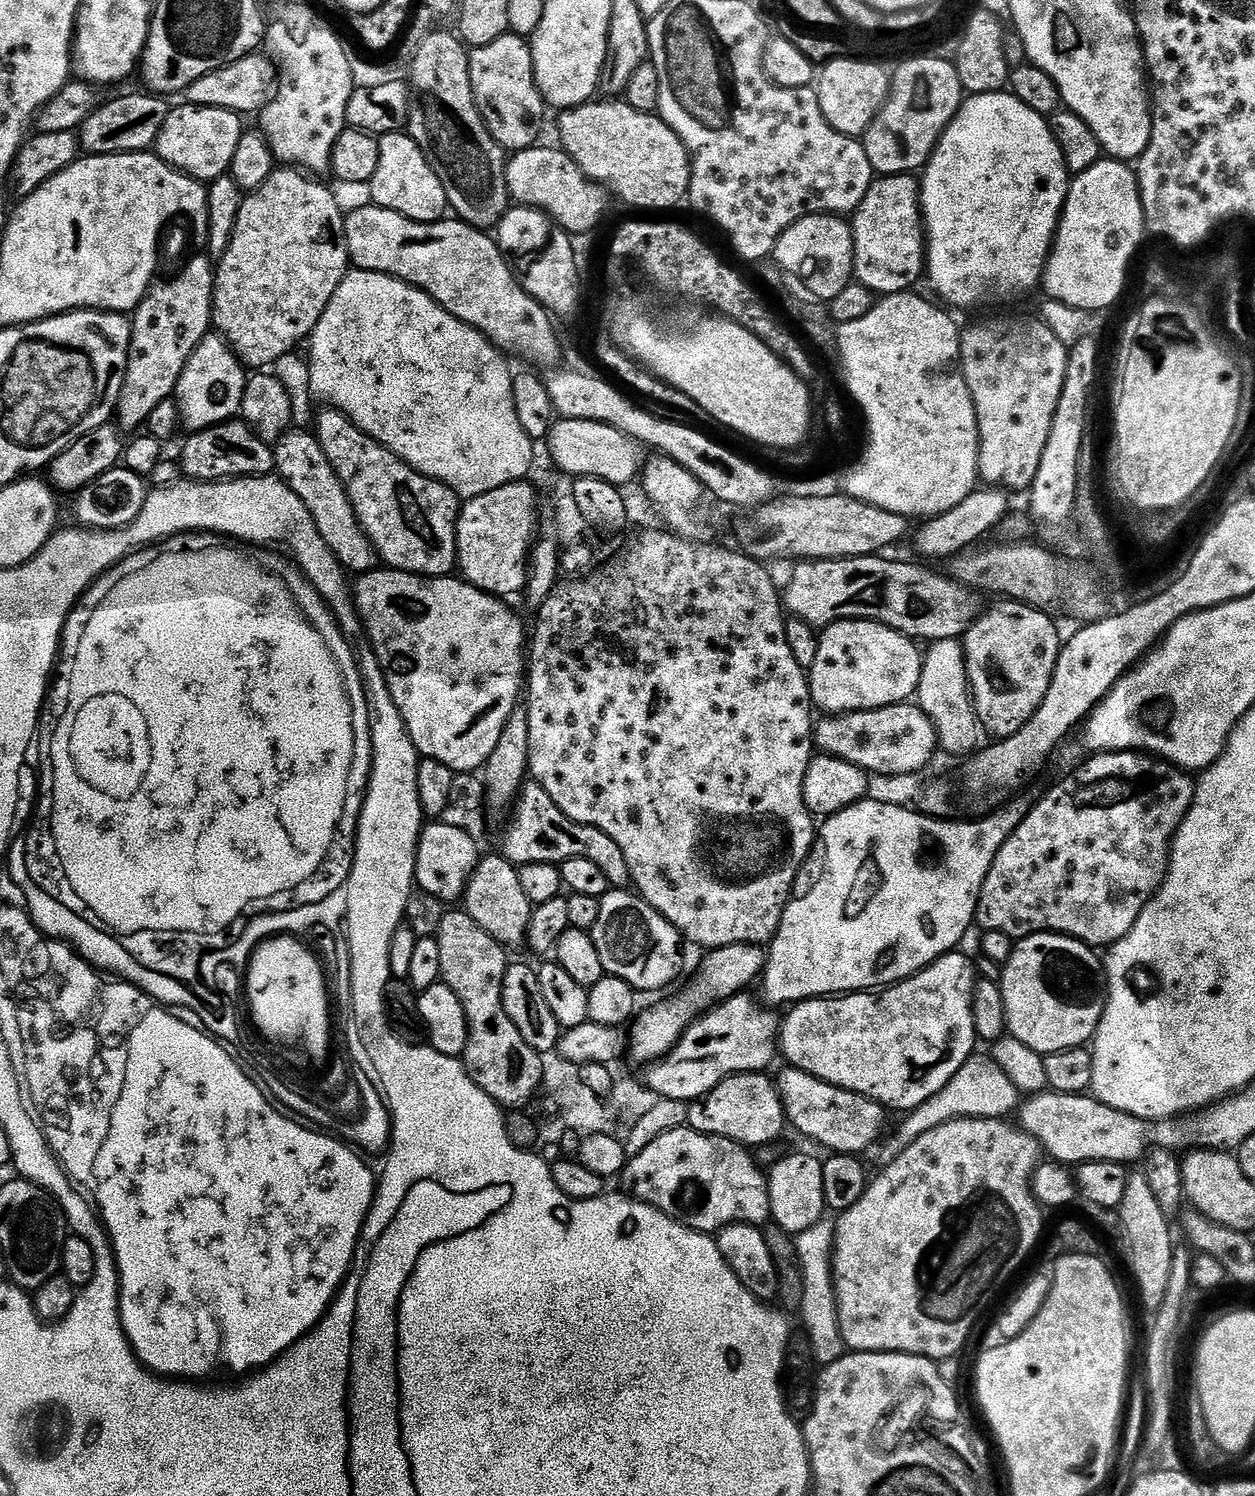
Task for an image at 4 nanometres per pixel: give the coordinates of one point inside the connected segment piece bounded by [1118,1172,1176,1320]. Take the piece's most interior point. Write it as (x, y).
(1147, 1230)

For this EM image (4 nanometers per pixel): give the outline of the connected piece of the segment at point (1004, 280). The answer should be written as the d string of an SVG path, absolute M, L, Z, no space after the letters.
M1011 91L969 95L923 169L924 180L922 176L919 186L926 229L926 276L932 279L937 294L956 308L1008 304L1041 287L1048 253L1068 200L1070 173L1047 122L1040 128L1028 128L1028 120L1036 119L1036 112Z

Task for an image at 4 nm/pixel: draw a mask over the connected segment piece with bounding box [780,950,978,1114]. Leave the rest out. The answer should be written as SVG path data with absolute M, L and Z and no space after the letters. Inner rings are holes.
M953 950L944 956L939 956L938 959L923 968L921 972L909 980L902 980L899 984L894 984L890 988L885 988L879 994L875 991L870 992L854 992L851 994L841 994L835 998L821 998L819 1000L805 1000L793 1007L792 1012L784 1020L784 1025L780 1028L780 1048L784 1051L784 1056L788 1059L787 1063L794 1068L802 1069L806 1074L816 1076L821 1082L833 1084L835 1088L844 1088L848 1092L856 1092L860 1096L865 1096L867 1100L874 1100L881 1108L891 1110L897 1108L900 1114L913 1112L918 1106L922 1106L922 1102L926 1102L930 1098L934 1098L934 1094L938 1094L938 1090L942 1090L942 1086L946 1086L946 1082L950 1082L950 1078L954 1078L954 1074L958 1074L958 1070L962 1070L962 1066L974 1055L977 1051L978 1037L976 1035L976 1023L972 1015L972 1008L966 1008L966 1004L972 1004L974 993L968 988L970 986L970 974L978 974L974 964L963 956L963 951ZM936 1008L950 1008L954 1014L952 1016L944 1016L944 1012L940 1012L942 1016L938 1016ZM904 1060L920 1060L916 1062L918 1066L924 1066L922 1072L918 1072L916 1076L916 1084L918 1084L918 1094L922 1096L900 1096L900 1074L894 1072L896 1070L896 1062L904 1062Z

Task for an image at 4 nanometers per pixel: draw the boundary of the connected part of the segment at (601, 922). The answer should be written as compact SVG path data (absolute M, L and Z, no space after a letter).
M610 890L599 897L599 902L598 918L590 935L598 946L605 973L622 978L640 994L674 983L680 972L680 931L631 891Z

